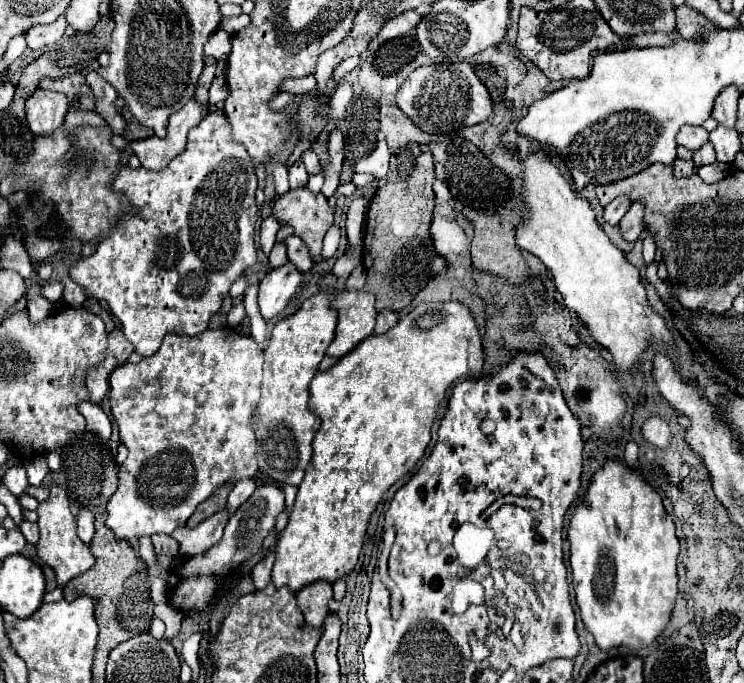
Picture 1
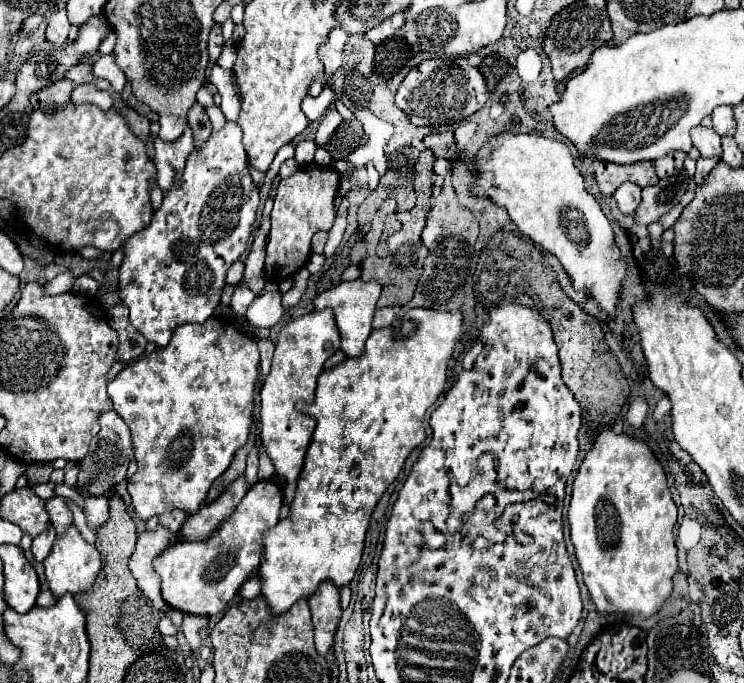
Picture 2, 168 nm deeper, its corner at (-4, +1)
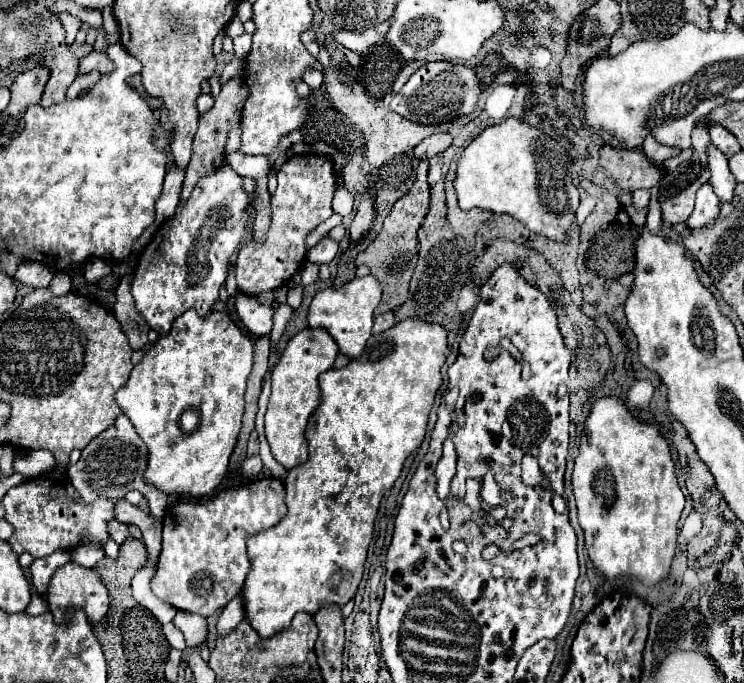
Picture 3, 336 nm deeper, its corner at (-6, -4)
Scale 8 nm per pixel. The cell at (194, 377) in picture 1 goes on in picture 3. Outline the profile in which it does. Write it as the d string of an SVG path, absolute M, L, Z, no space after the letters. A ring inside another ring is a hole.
M194 310L184 312L176 318L172 330L166 336L160 336L160 340L144 354L140 364L134 366L128 382L114 394L114 400L148 446L148 468L144 472L146 484L180 500L200 500L216 490L226 474L228 460L240 434L246 378L252 372L252 364L254 346L226 312L212 312L208 318L200 318ZM186 412L196 414L196 426L192 432L182 424Z

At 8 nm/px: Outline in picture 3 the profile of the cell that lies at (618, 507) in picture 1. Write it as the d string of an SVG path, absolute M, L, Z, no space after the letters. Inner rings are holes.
M600 398L592 406L592 412L584 424L572 486L578 508L578 522L586 538L586 552L594 568L608 582L616 582L624 576L632 576L646 586L656 586L662 582L670 572L676 552L676 532L680 514L684 510L684 494L674 474L668 442L660 436L660 432L654 426L632 418L620 400Z

